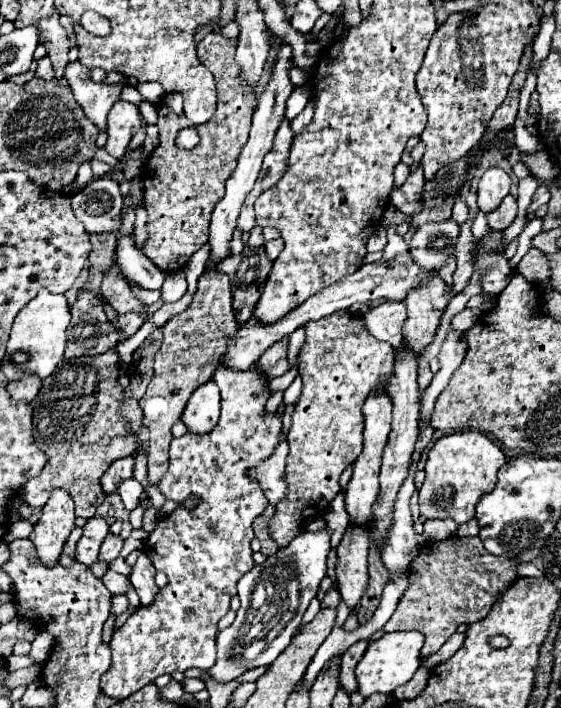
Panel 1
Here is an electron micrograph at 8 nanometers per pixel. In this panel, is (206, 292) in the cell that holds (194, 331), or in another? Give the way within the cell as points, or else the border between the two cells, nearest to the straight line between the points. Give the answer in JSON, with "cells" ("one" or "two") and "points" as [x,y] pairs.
{"cells":"one","points":[[201,313]]}

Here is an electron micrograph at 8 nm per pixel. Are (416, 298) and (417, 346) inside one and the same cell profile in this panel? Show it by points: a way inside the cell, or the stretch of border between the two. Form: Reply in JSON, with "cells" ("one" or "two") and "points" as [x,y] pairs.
{"cells":"one","points":[[421,322]]}

